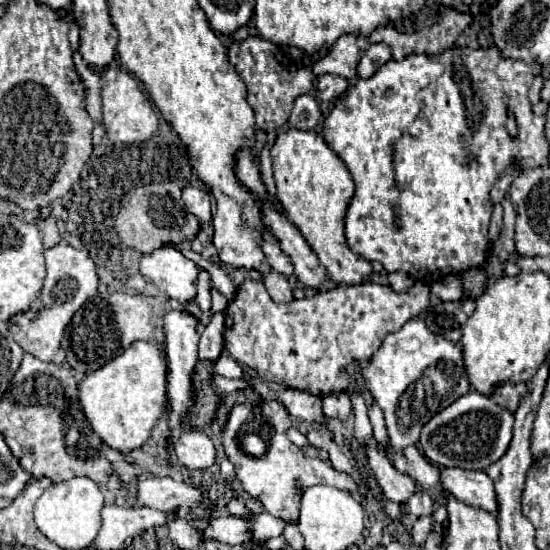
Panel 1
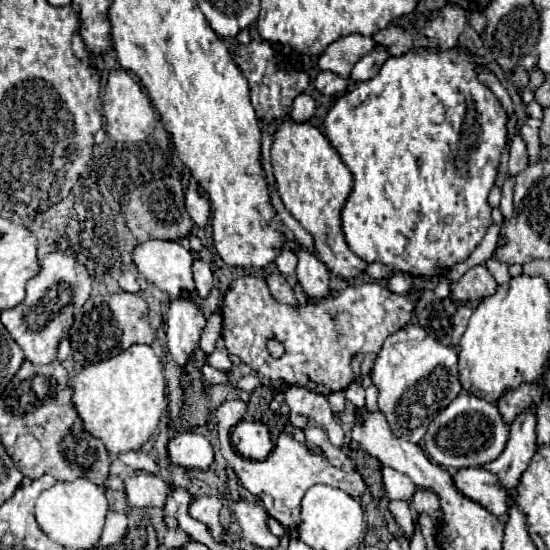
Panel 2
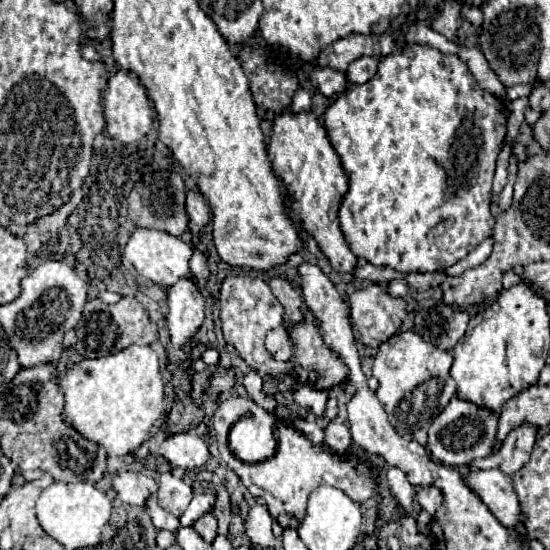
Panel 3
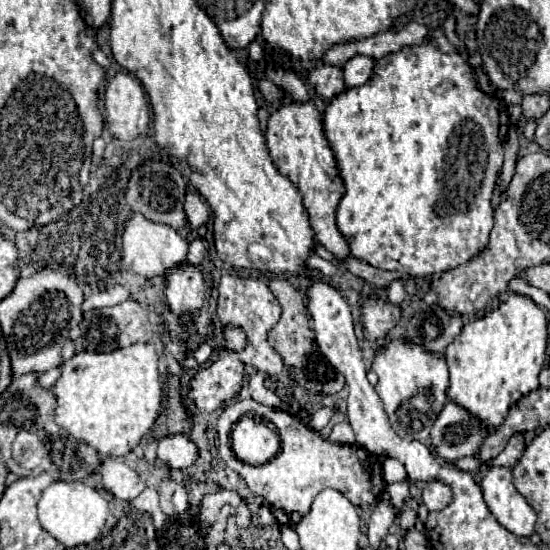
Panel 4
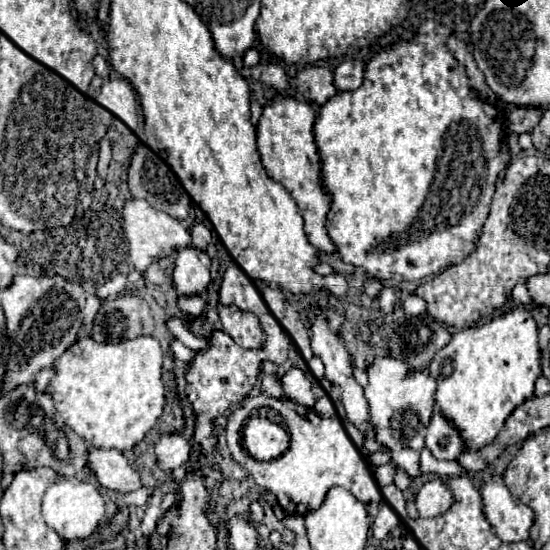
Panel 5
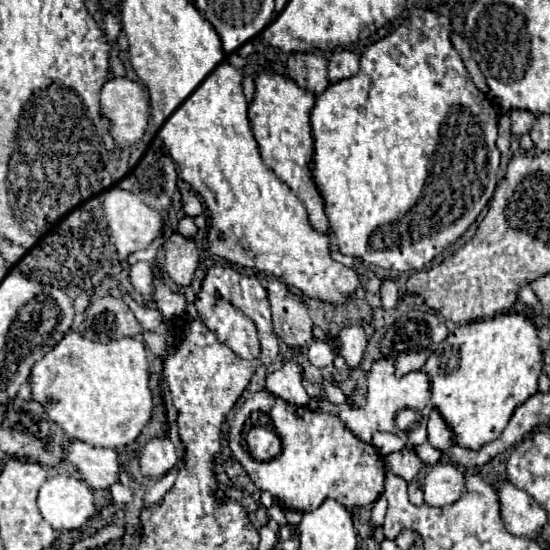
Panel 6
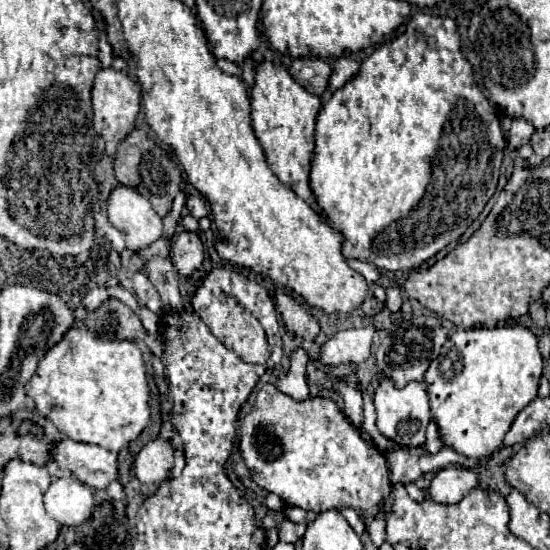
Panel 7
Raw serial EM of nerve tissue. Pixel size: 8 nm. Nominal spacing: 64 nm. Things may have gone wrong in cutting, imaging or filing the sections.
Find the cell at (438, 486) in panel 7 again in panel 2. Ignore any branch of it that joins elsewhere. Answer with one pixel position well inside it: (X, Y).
(425, 501)

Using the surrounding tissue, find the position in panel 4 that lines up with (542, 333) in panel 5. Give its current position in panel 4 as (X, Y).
(547, 329)

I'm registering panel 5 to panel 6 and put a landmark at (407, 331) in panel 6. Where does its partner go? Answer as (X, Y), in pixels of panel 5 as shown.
(403, 340)

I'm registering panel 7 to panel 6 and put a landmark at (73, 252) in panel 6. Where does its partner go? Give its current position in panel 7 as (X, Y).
(81, 259)

